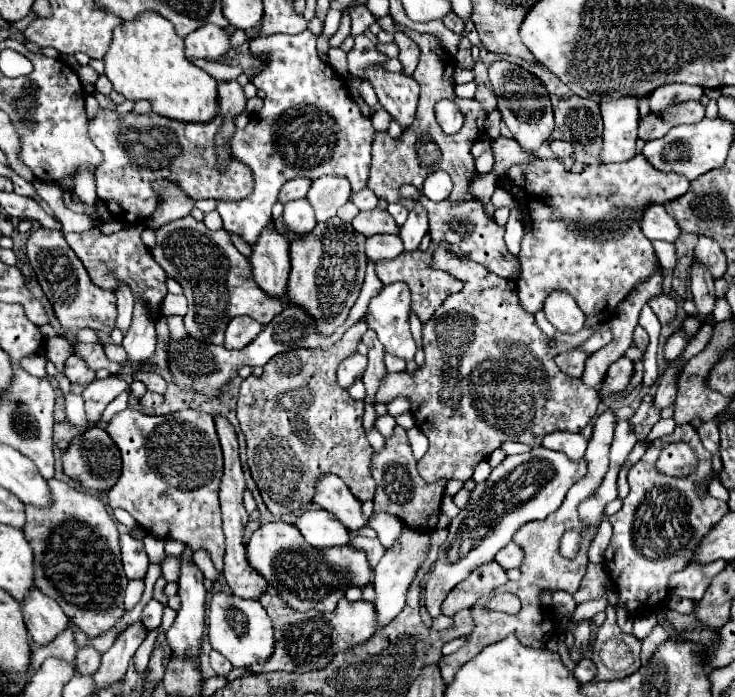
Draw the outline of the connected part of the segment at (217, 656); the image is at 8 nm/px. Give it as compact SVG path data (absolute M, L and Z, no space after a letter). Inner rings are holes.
M212 650L210 652L210 664L212 664L212 668L214 668L214 672L218 676L226 676L232 670L232 664L218 650Z

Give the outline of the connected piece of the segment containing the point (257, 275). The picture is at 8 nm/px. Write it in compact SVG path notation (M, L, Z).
M274 222L266 228L266 232L262 232L258 244L254 244L250 264L254 280L264 292L272 296L280 296L284 292L290 272L288 240L274 232Z

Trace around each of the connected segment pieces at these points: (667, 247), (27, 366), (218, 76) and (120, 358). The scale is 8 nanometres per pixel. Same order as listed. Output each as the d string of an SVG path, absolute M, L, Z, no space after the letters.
M654 240L652 246L654 246L654 252L656 252L658 262L660 262L662 268L674 268L676 266L676 250L674 250L674 244L664 242L664 240Z
M30 356L30 358L24 358L22 360L22 368L34 376L46 376L46 358L44 356Z
M195 59L190 61L195 66L208 72L208 74L217 81L236 79L244 72L239 66L230 66L219 61L207 61L204 59Z
M113 344L105 345L104 352L107 358L115 362L124 362L127 358L127 354L124 348Z

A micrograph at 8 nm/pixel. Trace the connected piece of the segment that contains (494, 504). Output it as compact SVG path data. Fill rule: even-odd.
M542 446L534 448L526 454L506 456L502 464L498 464L488 480L478 482L470 492L468 504L460 510L456 518L452 518L448 526L448 538L438 550L438 560L434 564L432 574L428 574L426 582L426 598L424 604L432 618L438 618L440 604L446 594L460 584L474 568L484 562L494 560L496 552L512 542L518 528L530 520L544 520L548 514L556 512L578 478L586 474L586 462L572 462L562 452L546 450ZM500 498L504 498L504 510L500 510Z

